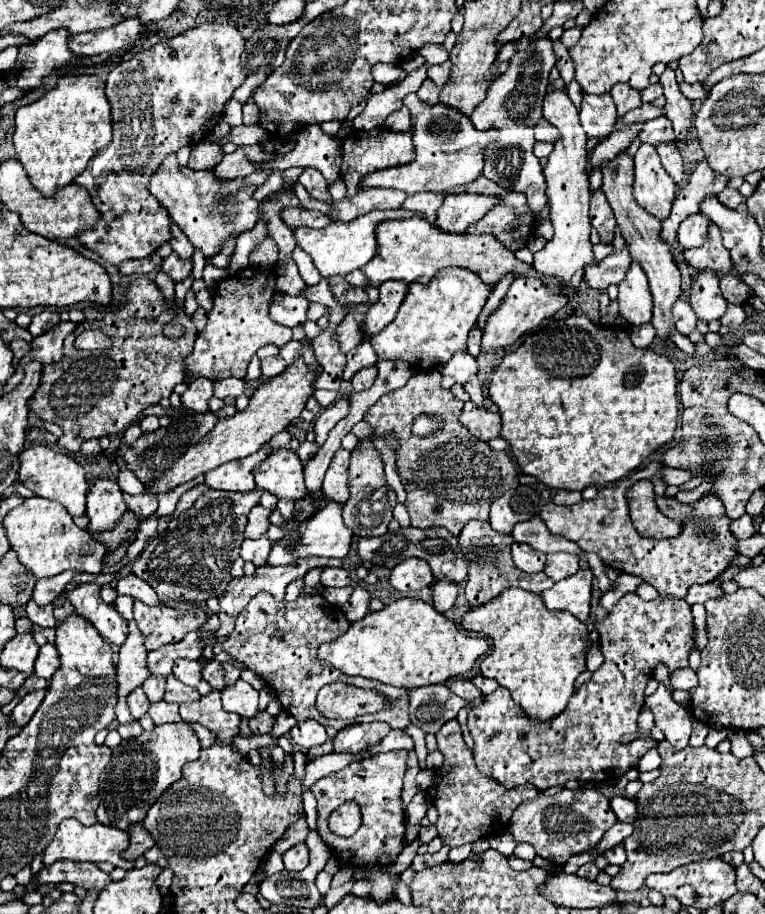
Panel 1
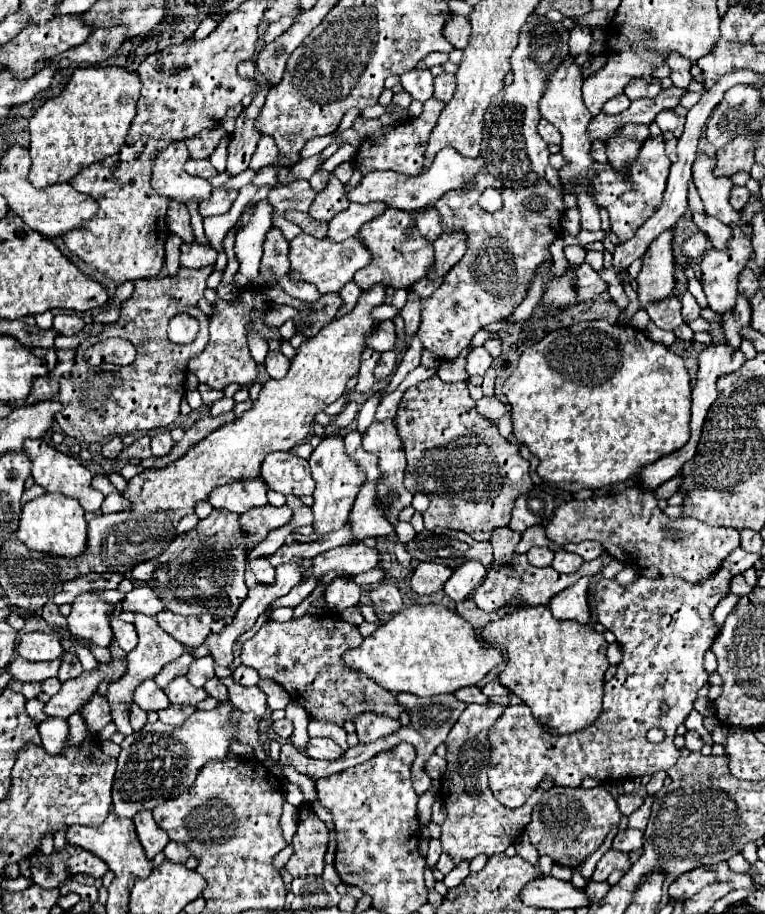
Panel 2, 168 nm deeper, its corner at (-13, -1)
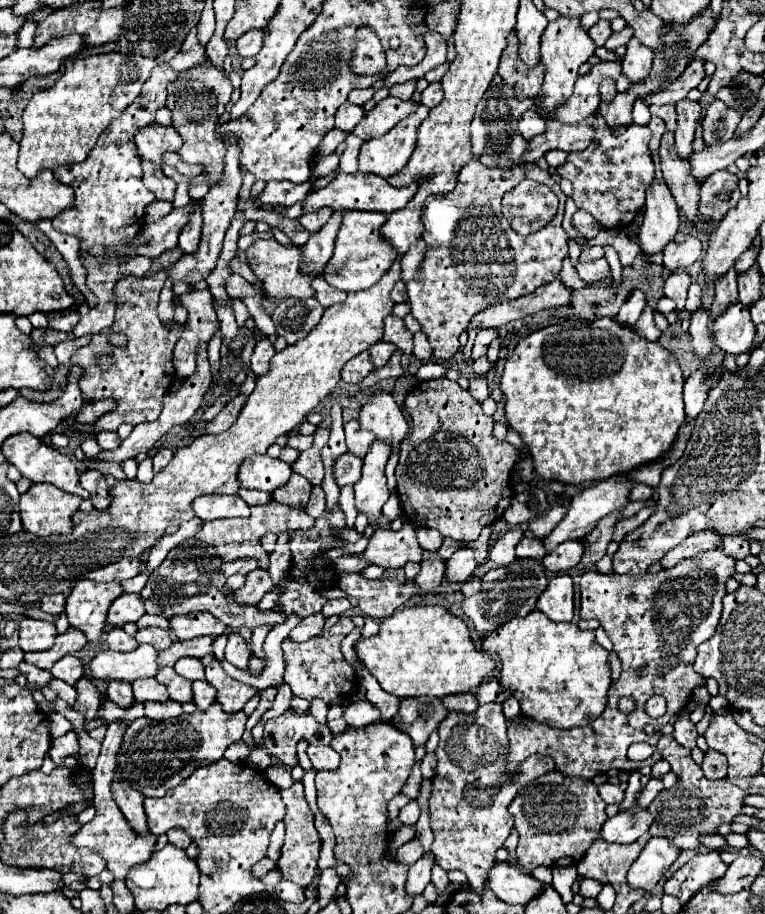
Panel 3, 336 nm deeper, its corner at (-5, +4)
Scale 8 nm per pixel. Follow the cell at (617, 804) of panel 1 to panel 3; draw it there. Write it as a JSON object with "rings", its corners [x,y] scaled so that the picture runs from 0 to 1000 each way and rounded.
{"rings":[[[788,857],[783,859],[783,870],[791,879],[812,879],[814,876],[814,865],[807,861],[807,859],[799,859],[799,857]]]}

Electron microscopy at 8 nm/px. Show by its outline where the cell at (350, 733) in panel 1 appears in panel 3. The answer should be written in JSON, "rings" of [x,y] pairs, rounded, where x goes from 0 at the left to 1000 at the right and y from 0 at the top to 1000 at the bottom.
{"rings":[[[461,767],[454,776],[451,776],[451,789],[459,795],[475,795],[490,787],[495,787],[495,776],[490,771],[485,771],[482,767]]]}

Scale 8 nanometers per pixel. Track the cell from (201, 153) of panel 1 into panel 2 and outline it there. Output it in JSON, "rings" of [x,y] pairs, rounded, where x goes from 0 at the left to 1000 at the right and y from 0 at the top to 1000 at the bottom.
{"rings":[[[252,173],[244,177],[242,186],[244,186],[247,190],[263,193],[263,195],[278,195],[278,193],[284,193],[284,190],[286,190],[286,188],[276,182],[276,177],[273,177],[273,175],[252,175]]]}

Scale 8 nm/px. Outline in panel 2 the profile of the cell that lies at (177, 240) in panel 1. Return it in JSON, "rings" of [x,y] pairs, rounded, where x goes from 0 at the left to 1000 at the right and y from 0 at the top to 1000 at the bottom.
{"rings":[[[224,221],[221,232],[218,232],[218,245],[221,245],[224,254],[231,256],[242,267],[250,267],[255,263],[244,225],[234,225],[234,221]]]}

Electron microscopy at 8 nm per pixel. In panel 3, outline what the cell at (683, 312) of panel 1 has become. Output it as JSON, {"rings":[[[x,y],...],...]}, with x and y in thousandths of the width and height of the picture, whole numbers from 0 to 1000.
{"rings":[[[880,296],[869,307],[869,325],[880,327],[885,332],[885,338],[893,338],[901,312],[903,312],[903,303],[895,296]]]}

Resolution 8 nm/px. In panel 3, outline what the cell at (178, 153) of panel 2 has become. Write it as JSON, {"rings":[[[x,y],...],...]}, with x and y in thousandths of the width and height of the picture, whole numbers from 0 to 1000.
{"rings":[[[208,135],[192,137],[176,146],[176,159],[184,174],[203,176],[208,181],[208,172],[218,165],[231,165],[237,159],[237,148],[229,139],[213,139]]]}

